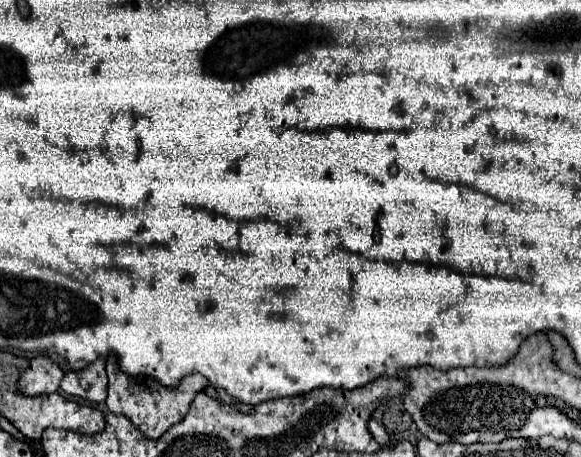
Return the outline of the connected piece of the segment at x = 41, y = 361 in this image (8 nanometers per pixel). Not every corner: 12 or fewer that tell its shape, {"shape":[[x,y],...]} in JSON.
{"shape":[[49,357],[31,359],[21,375],[27,395],[57,393],[63,369]]}

